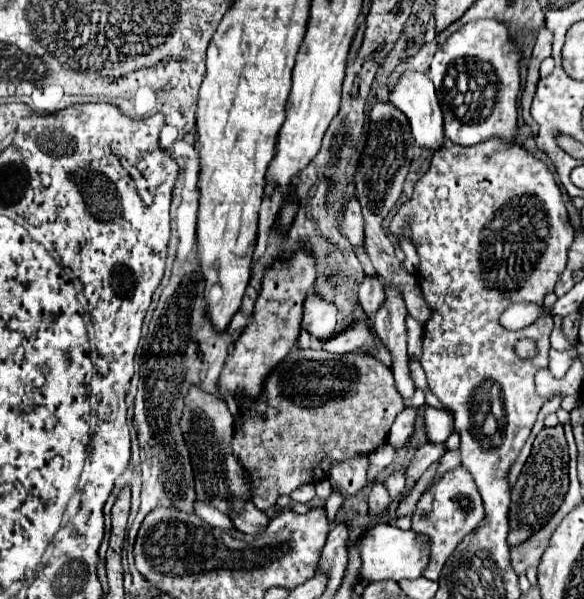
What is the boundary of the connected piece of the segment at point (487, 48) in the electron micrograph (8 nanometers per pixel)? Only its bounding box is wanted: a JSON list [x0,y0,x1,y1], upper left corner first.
[428,20,520,146]

